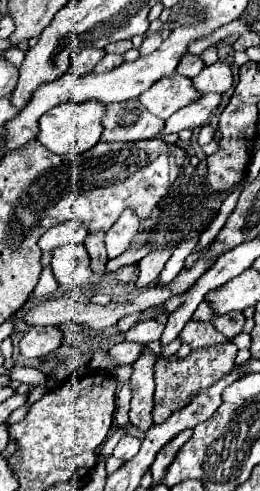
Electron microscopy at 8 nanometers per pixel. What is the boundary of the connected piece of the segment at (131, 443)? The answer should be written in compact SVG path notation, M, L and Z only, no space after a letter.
M124 435L124 437L118 441L118 445L114 447L114 453L112 453L112 455L118 457L118 459L122 459L122 461L128 461L130 457L134 457L134 455L138 453L140 445L142 445L140 439L136 439L136 437L132 437L132 435Z

